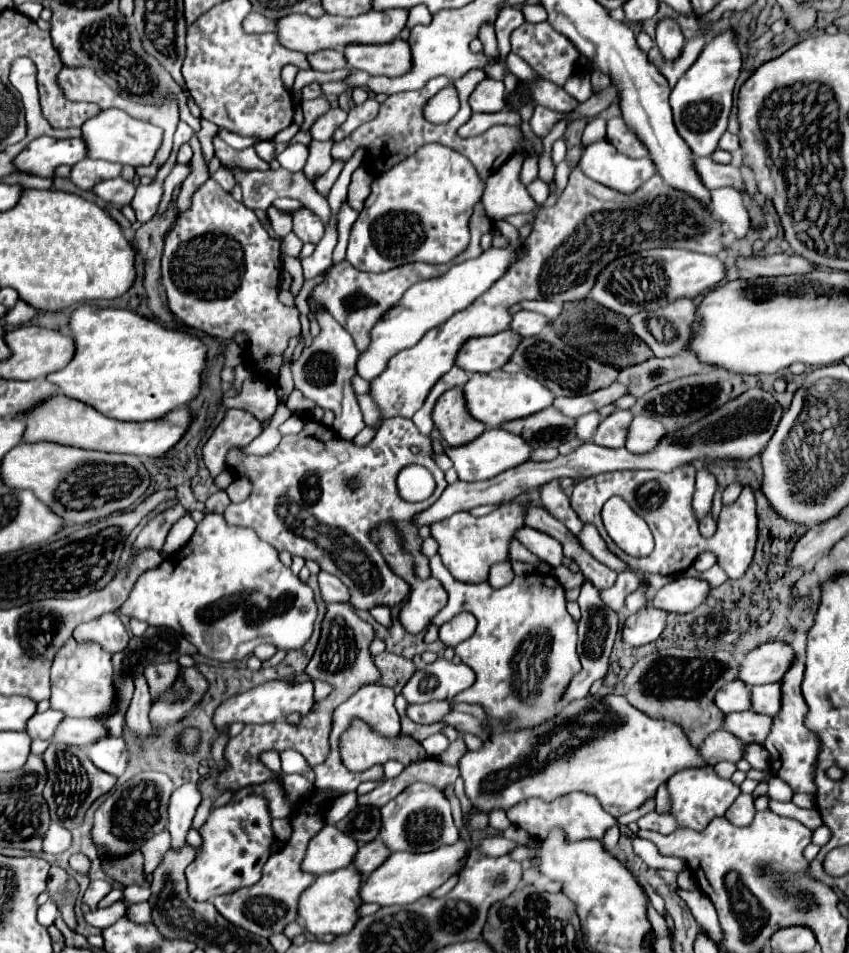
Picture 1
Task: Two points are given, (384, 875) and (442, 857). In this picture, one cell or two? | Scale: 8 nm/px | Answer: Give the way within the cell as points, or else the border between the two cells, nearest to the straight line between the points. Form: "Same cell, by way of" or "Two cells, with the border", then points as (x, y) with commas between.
Same cell, by way of (389, 869)

